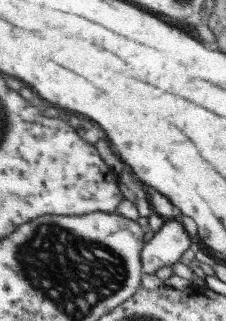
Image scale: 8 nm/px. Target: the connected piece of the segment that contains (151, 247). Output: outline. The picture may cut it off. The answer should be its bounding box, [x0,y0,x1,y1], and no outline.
[143,219,195,274]

